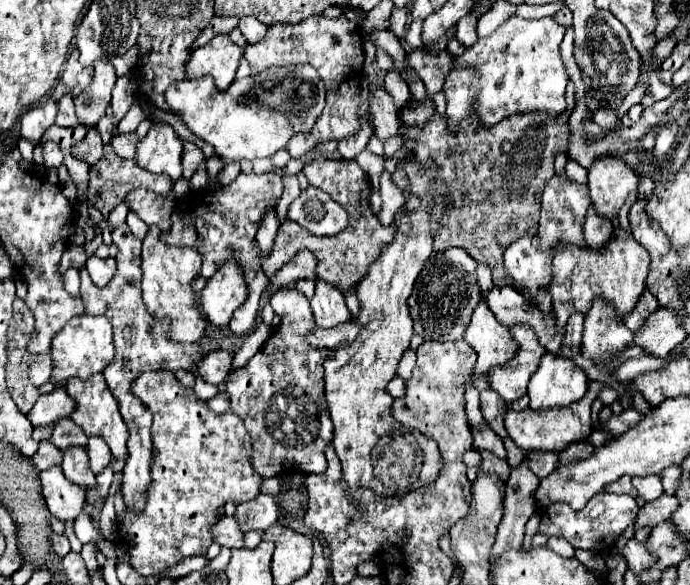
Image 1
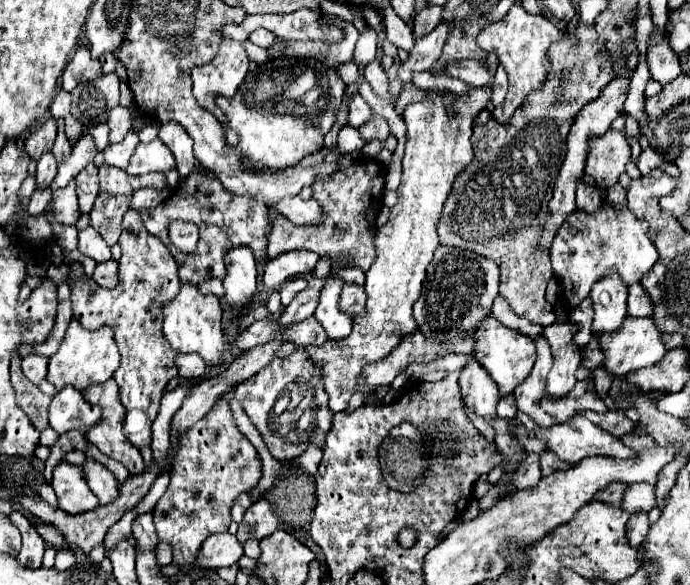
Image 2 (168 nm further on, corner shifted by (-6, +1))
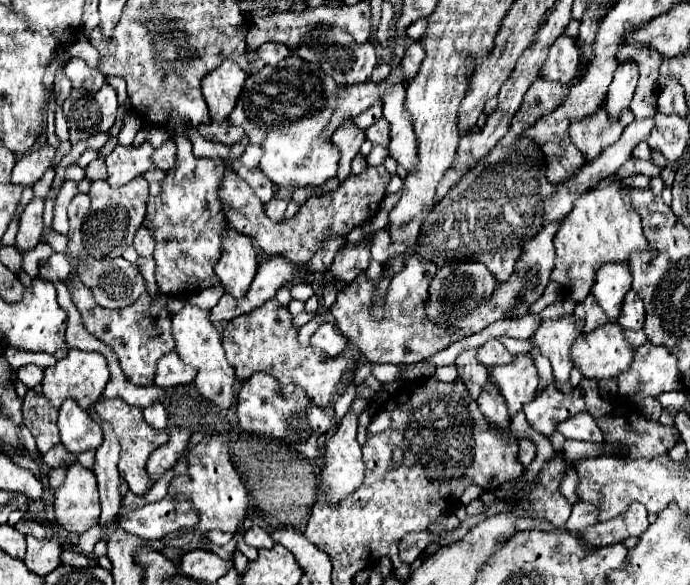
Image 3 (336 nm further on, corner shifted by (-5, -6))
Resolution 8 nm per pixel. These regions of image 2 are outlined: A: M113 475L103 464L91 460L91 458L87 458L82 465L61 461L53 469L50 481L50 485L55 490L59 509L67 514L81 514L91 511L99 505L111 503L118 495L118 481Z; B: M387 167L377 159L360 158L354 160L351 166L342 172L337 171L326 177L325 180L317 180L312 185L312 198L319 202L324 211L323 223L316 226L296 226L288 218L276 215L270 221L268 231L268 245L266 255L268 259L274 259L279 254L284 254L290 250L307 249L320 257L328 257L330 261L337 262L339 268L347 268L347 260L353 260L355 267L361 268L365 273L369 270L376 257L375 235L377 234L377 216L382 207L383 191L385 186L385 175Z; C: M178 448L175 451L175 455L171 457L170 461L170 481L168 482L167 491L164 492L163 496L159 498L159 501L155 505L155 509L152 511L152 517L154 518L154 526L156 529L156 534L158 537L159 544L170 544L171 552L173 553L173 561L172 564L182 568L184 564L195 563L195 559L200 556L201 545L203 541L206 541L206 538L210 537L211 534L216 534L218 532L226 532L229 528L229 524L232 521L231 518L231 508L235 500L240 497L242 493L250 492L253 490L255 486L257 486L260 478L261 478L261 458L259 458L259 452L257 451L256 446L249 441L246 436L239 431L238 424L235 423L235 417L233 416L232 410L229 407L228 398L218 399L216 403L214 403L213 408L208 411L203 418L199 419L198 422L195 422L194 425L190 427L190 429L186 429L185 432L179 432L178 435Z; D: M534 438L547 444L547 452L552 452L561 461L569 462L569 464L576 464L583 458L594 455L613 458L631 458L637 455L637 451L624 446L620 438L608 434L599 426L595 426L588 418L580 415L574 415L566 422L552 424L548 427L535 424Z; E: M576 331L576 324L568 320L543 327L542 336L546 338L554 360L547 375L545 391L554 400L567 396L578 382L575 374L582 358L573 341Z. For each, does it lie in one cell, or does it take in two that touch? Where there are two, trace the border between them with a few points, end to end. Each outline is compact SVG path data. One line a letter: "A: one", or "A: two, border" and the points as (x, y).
A: two, border (81, 465), (83, 479), (100, 504)
B: one
C: one
D: one
E: one

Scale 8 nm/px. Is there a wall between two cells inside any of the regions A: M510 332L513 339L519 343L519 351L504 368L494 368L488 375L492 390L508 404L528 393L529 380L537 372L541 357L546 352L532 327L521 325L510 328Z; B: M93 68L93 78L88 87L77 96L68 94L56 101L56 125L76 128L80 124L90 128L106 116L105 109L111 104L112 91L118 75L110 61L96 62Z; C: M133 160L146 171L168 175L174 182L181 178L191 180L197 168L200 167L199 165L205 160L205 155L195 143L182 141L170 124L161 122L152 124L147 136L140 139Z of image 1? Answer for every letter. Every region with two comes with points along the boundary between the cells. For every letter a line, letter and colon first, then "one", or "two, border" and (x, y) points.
A: one
B: two, border (74, 96), (74, 112), (80, 123)
C: two, border (183, 141), (180, 155), (182, 177)

